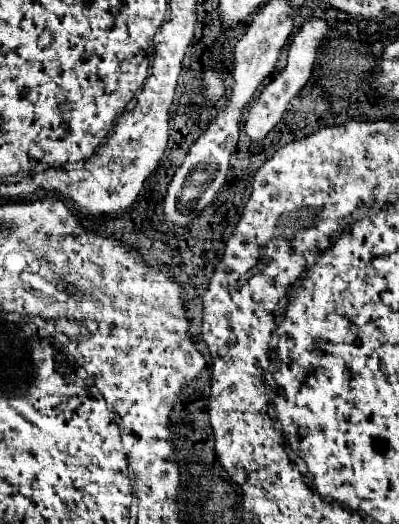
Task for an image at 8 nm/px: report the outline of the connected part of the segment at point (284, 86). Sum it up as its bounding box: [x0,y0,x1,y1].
[245,19,329,141]

